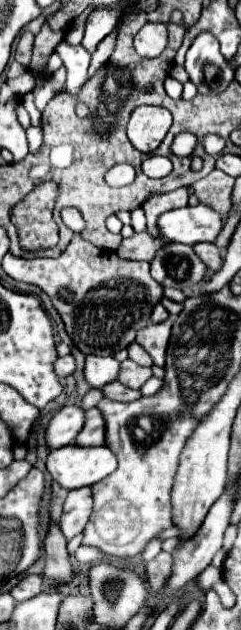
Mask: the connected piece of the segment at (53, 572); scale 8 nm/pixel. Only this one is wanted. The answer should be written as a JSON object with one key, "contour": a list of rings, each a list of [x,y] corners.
{"contour":[[[52,520],[46,540],[44,540],[44,552],[46,552],[46,578],[50,578],[54,584],[66,584],[72,578],[72,564],[70,556],[66,552],[66,538],[62,538],[60,526]]]}

